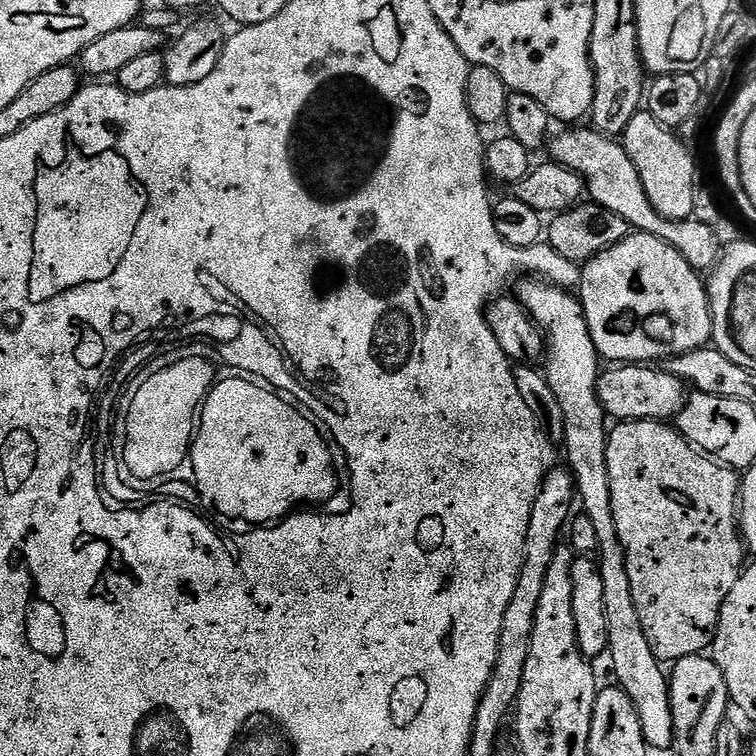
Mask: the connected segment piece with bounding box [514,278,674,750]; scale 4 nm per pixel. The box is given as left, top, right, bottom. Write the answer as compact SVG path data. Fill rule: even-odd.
M543 278L524 280L514 292L515 299L530 313L532 320L544 334L546 341L546 375L550 382L550 390L554 390L554 398L562 408L564 419L564 438L562 447L568 451L567 467L575 477L575 491L578 493L578 502L582 507L582 515L594 522L594 531L598 533L598 563L602 574L602 587L606 601L606 630L608 631L608 652L612 656L612 672L616 675L615 683L624 689L629 698L636 703L636 709L642 722L642 734L649 749L673 747L672 714L668 707L670 694L668 693L668 676L662 669L661 661L657 660L646 634L642 630L642 622L638 622L638 606L634 602L634 590L630 590L630 574L626 570L624 547L618 538L618 526L614 526L614 510L610 506L610 478L606 470L606 446L608 445L609 421L606 419L604 408L596 393L596 381L602 371L602 357L596 351L594 338L588 329L584 317L584 307L571 291L559 288L557 284L550 284Z

